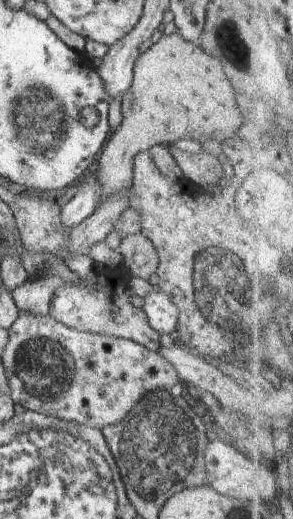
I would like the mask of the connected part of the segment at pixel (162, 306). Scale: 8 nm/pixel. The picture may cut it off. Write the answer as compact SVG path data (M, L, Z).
M159 288L143 297L142 310L149 325L160 335L173 333L178 324L178 307Z

